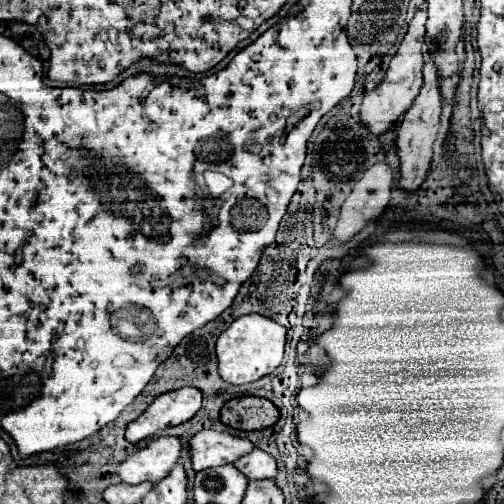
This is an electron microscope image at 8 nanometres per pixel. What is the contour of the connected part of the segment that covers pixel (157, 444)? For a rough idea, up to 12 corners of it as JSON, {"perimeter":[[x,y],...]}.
{"perimeter":[[153,438],[121,462],[127,484],[157,484],[181,458],[181,440]]}

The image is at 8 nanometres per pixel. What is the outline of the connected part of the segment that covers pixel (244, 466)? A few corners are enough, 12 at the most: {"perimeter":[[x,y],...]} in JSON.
{"perimeter":[[259,448],[235,462],[249,480],[275,478],[275,458]]}

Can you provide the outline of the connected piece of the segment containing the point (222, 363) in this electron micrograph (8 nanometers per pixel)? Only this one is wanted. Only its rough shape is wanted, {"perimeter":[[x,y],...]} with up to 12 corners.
{"perimeter":[[261,314],[217,338],[219,374],[249,384],[283,360],[287,330]]}

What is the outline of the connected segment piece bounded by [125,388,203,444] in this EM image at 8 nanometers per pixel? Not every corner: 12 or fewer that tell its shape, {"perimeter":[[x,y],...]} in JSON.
{"perimeter":[[181,388],[157,396],[127,426],[137,444],[159,430],[191,420],[201,390]]}

